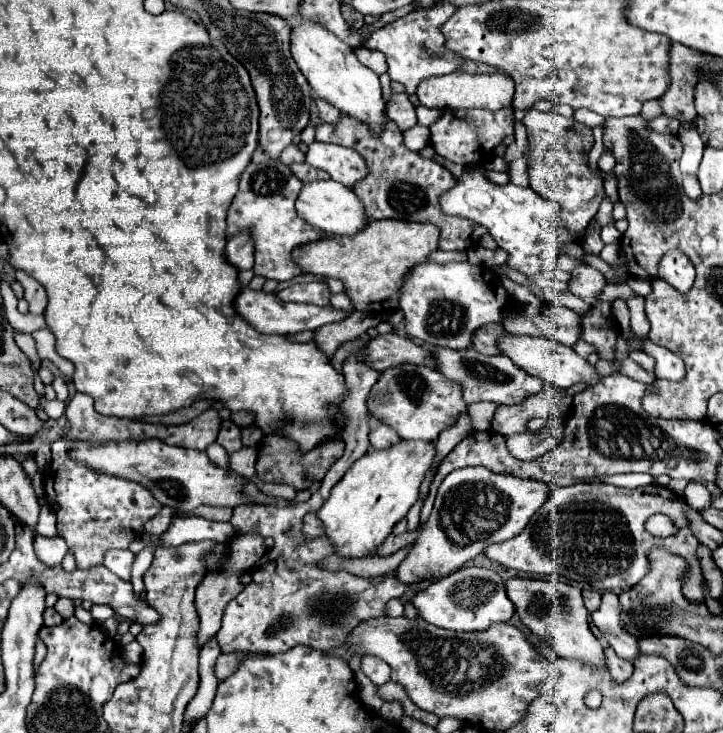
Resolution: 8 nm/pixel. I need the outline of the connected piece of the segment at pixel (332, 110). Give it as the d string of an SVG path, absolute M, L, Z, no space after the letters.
M315 98L315 106L319 110L319 116L323 122L335 122L339 116L339 110L335 106L329 106L329 102L321 102Z

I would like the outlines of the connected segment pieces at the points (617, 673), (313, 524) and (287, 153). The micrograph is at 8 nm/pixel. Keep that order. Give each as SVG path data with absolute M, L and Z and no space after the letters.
M607 648L605 654L607 654L607 668L609 668L613 682L617 682L617 684L627 682L633 674L633 664L629 664L627 660L621 660L611 648Z
M307 514L303 518L303 532L307 538L315 538L315 536L323 536L325 534L325 526L323 522L317 518L317 514Z
M291 144L281 153L279 160L286 165L302 163L305 161L305 154L302 153L294 144Z

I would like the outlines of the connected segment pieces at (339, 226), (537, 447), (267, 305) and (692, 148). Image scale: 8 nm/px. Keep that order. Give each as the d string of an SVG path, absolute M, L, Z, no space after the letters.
M313 180L303 184L295 202L295 210L299 218L303 218L305 222L309 222L309 226L325 234L355 234L367 224L361 200L347 186L341 186L333 180Z
M523 432L507 438L509 452L519 460L535 460L543 456L547 450L551 450L555 444L557 438L553 438L549 432L539 432L539 434Z
M243 288L235 298L237 316L241 316L249 326L253 326L261 334L295 334L303 330L317 330L323 324L343 320L347 314L331 308L331 306L313 306L313 304L291 304L277 300L275 294L265 294L261 290Z
M693 122L681 123L678 130L678 138L683 145L683 154L680 159L680 168L683 174L697 174L699 170L699 162L701 162L701 154L705 150L705 144L701 142L700 135L695 130Z

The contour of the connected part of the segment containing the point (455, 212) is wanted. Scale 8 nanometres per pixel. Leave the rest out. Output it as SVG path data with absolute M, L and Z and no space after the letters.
M469 170L457 178L457 184L449 188L439 198L439 206L443 214L449 216L463 216L475 224L485 226L499 248L509 252L507 264L525 276L533 276L541 270L545 260L545 252L551 248L551 262L555 262L555 252L563 248L565 242L571 242L571 234L559 224L559 206L541 198L529 186L521 188L515 184L493 184L485 178L485 170Z

